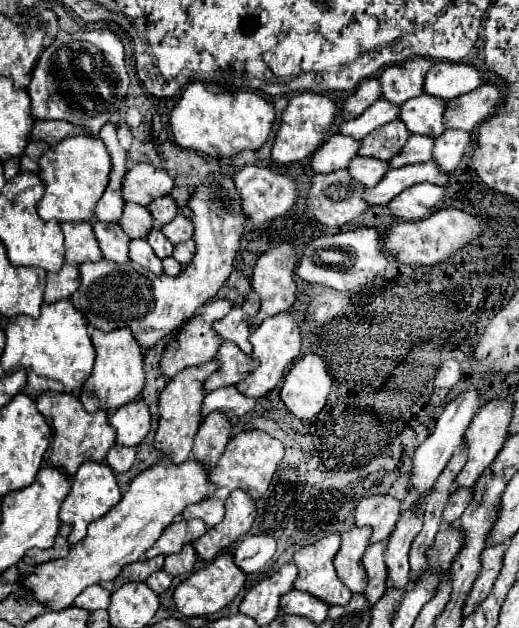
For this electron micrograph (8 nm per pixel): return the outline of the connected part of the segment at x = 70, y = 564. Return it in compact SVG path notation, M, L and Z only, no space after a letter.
M163 458L161 464L155 464L133 478L121 502L103 518L91 522L87 536L71 546L65 558L45 562L23 578L23 588L29 590L37 602L43 602L47 610L69 608L87 586L115 580L123 566L143 558L175 516L179 516L187 506L207 498L213 490L215 486L207 480L207 470L199 462L187 460L177 466L169 458Z

